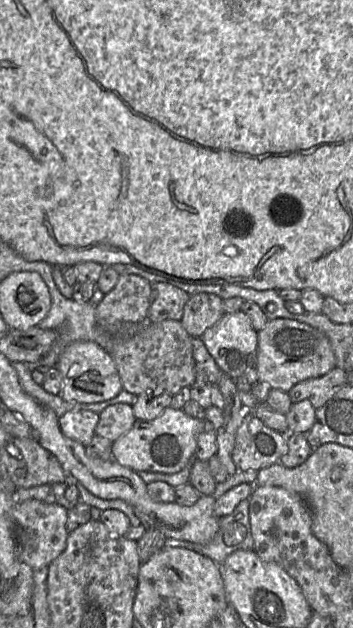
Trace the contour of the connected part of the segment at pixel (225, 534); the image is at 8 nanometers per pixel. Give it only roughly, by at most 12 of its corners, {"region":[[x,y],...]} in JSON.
{"region":[[250,499],[219,518],[206,544],[168,539],[216,563],[237,550],[254,550]]}

